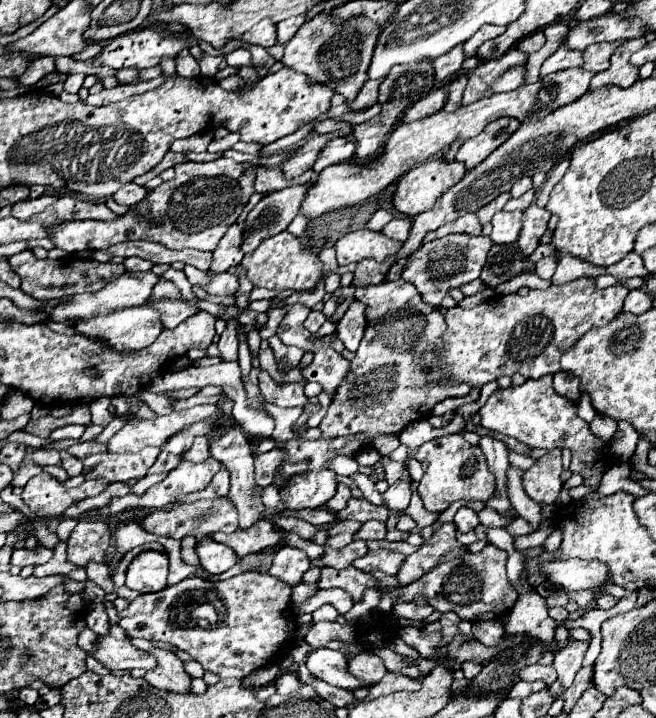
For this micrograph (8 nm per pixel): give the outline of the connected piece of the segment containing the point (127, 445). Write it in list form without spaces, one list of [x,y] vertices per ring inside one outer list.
[[[198,405],[184,411],[172,411],[168,415],[156,415],[154,419],[136,419],[114,433],[106,445],[110,453],[138,453],[150,445],[162,447],[168,437],[206,417],[214,417],[214,427],[218,427],[222,413],[218,413],[216,405]]]

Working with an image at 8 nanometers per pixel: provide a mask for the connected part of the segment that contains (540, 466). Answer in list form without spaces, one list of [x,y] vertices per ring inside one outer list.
[[[560,449],[548,451],[544,457],[536,459],[536,463],[530,469],[526,469],[522,475],[526,495],[540,505],[554,503],[562,491],[560,455],[562,455]]]

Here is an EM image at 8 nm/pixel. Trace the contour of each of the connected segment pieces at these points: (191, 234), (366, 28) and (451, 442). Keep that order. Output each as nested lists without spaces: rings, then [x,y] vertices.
[[[216,159],[210,163],[178,163],[176,177],[164,181],[160,187],[132,205],[128,213],[112,221],[62,221],[50,225],[50,241],[66,251],[94,251],[106,249],[122,241],[158,241],[170,249],[198,249],[214,251],[226,229],[238,219],[246,201],[254,193],[256,169],[252,163],[236,163],[234,159]]]
[[[336,9],[332,11],[320,11],[318,15],[314,15],[310,21],[306,21],[298,31],[296,35],[284,45],[284,57],[282,57],[282,63],[298,73],[304,73],[308,75],[310,79],[318,81],[318,83],[326,83],[330,85],[332,89],[336,89],[338,93],[342,93],[346,99],[354,99],[358,95],[358,91],[362,89],[364,81],[366,81],[366,69],[370,65],[370,57],[372,57],[372,51],[374,51],[374,45],[376,45],[376,39],[380,35],[380,29],[378,25],[364,17],[364,15],[354,15],[350,17],[348,21],[344,23],[334,23],[334,13]]]
[[[462,433],[444,435],[438,439],[432,439],[424,443],[418,453],[418,461],[428,463],[424,469],[424,477],[418,485],[418,495],[424,501],[424,507],[428,511],[444,511],[450,503],[466,499],[466,501],[488,501],[488,497],[494,493],[494,475],[490,473],[486,465],[486,457],[480,449],[480,445],[470,445]]]

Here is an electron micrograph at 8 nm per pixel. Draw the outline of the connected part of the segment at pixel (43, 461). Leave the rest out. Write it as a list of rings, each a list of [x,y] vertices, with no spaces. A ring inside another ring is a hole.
[[[40,449],[40,451],[34,451],[34,463],[40,465],[40,467],[46,467],[46,465],[62,465],[60,455],[58,455],[56,449]]]

